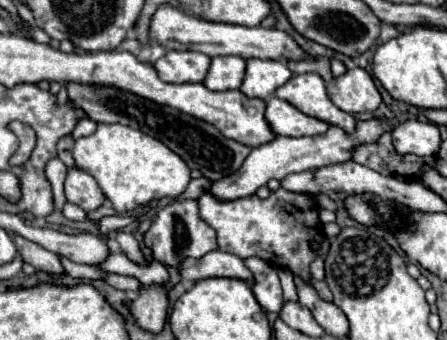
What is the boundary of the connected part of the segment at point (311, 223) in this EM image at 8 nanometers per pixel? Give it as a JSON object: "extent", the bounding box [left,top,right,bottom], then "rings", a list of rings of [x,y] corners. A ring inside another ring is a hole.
{"extent":[196,188,328,280],"rings":[[[280,188],[272,192],[266,200],[258,196],[246,196],[222,202],[214,194],[204,192],[196,202],[200,218],[216,230],[218,246],[224,252],[232,252],[240,258],[258,256],[270,264],[288,268],[306,280],[310,280],[308,266],[318,256],[312,250],[312,242],[320,240],[322,242],[320,254],[328,252],[328,240],[322,236],[318,208],[306,194],[296,194]]]}

